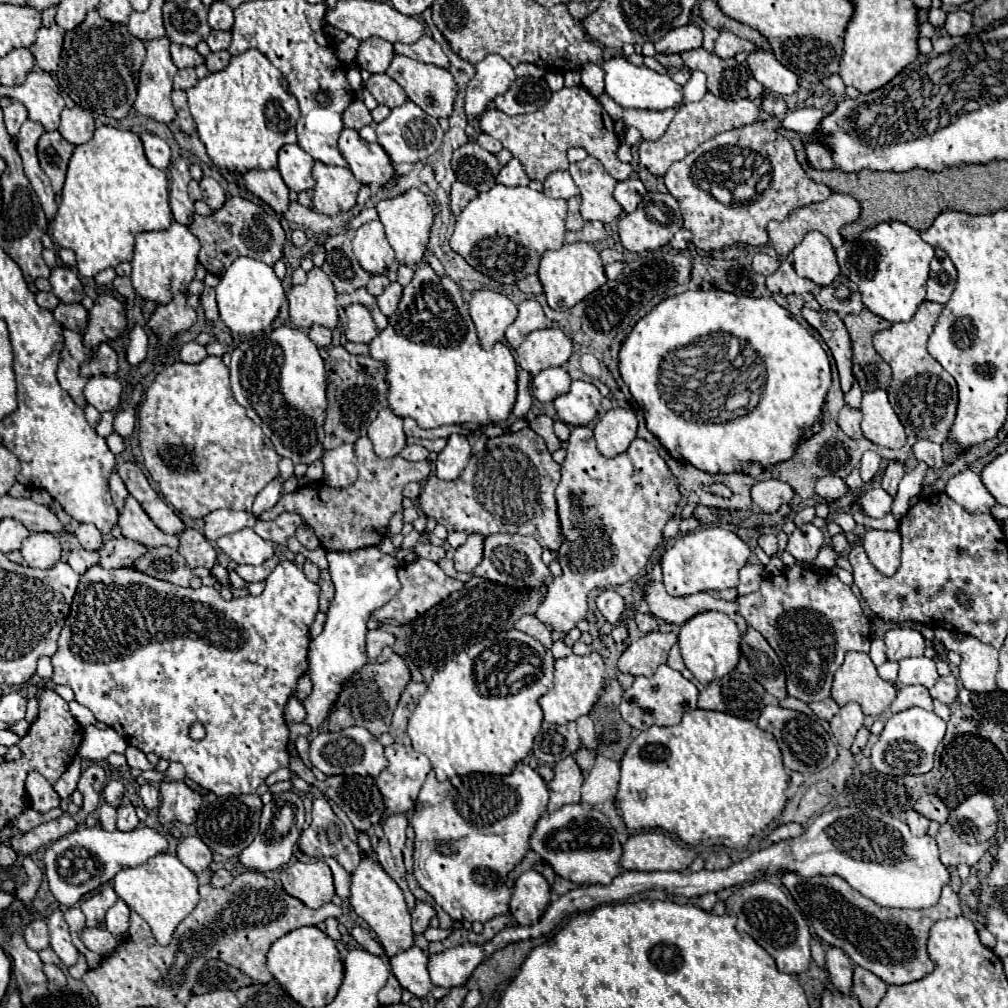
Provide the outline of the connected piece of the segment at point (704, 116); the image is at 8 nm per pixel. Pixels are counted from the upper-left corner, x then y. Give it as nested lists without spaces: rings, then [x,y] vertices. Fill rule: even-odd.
[[[706,93],[702,101],[698,103],[686,103],[682,105],[672,123],[668,125],[666,133],[658,139],[658,141],[642,141],[640,143],[640,165],[646,167],[650,173],[654,175],[664,175],[668,171],[668,167],[674,161],[684,159],[688,153],[692,153],[698,145],[702,145],[704,141],[712,139],[718,133],[736,129],[736,127],[744,127],[750,123],[758,121],[758,105],[750,99],[738,99],[738,101],[726,101],[722,97],[716,97],[712,93]]]

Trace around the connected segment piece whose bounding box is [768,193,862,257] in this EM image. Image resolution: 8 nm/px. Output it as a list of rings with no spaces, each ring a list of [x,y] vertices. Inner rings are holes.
[[[832,193],[832,197],[828,199],[828,201],[822,201],[822,203],[816,203],[816,205],[808,205],[808,207],[804,207],[804,209],[798,209],[796,213],[792,213],[792,217],[788,217],[788,219],[784,219],[784,221],[770,221],[768,223],[768,235],[770,235],[770,243],[772,243],[772,247],[776,249],[776,253],[778,255],[782,255],[782,257],[786,257],[786,255],[790,255],[792,251],[794,251],[794,247],[804,239],[804,235],[806,233],[810,233],[810,231],[820,231],[820,233],[824,233],[830,241],[832,241],[832,245],[834,245],[834,249],[838,249],[838,247],[842,247],[844,245],[844,239],[842,239],[842,235],[840,235],[840,229],[844,227],[844,225],[848,225],[848,223],[854,223],[858,217],[860,217],[860,203],[852,197],[852,195],[842,195],[842,193]]]

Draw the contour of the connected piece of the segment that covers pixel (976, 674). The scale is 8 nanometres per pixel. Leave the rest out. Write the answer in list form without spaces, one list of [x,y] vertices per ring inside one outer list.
[[[936,627],[936,629],[934,629],[934,635],[936,635],[936,639],[940,639],[940,641],[946,645],[946,649],[956,651],[956,653],[962,657],[962,661],[960,661],[960,679],[962,679],[962,683],[964,683],[966,689],[976,691],[976,693],[990,693],[990,691],[996,689],[998,651],[996,651],[992,645],[980,643],[980,641],[976,641],[974,637],[968,637],[968,635],[966,635],[964,641],[958,641],[958,639],[954,639],[954,637],[950,635],[948,629],[942,629],[942,627]]]

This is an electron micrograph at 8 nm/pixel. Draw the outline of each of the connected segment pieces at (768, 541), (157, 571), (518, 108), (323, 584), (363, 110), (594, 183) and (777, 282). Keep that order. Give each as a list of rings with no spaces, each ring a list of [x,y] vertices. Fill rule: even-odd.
[[[768,533],[768,535],[760,535],[758,545],[760,545],[760,547],[764,549],[764,553],[770,555],[770,557],[778,553],[778,541],[776,541],[776,535],[772,535],[772,533]]]
[[[170,547],[148,549],[142,557],[134,561],[132,567],[154,579],[162,579],[180,587],[188,587],[192,579],[192,569],[188,567],[186,559]]]
[[[518,77],[504,95],[498,95],[494,99],[494,105],[506,115],[534,113],[550,101],[550,95],[552,93],[544,77]]]
[[[320,571],[318,585],[320,585],[320,611],[326,613],[328,611],[328,603],[334,597],[334,585],[330,581],[330,573],[328,571]]]
[[[356,99],[356,101],[344,111],[342,121],[344,121],[346,127],[360,131],[364,125],[370,125],[370,123],[372,123],[372,117],[370,117],[368,107],[366,107],[360,99]]]
[[[586,157],[584,161],[572,163],[570,175],[580,189],[580,213],[586,221],[596,219],[602,223],[610,223],[622,215],[624,209],[612,195],[618,181],[606,173],[600,161],[596,161],[594,157]]]
[[[782,261],[780,267],[766,277],[766,287],[772,291],[772,293],[782,293],[782,295],[810,295],[816,285],[810,281],[810,279],[802,279],[796,275],[792,263],[788,261]]]

